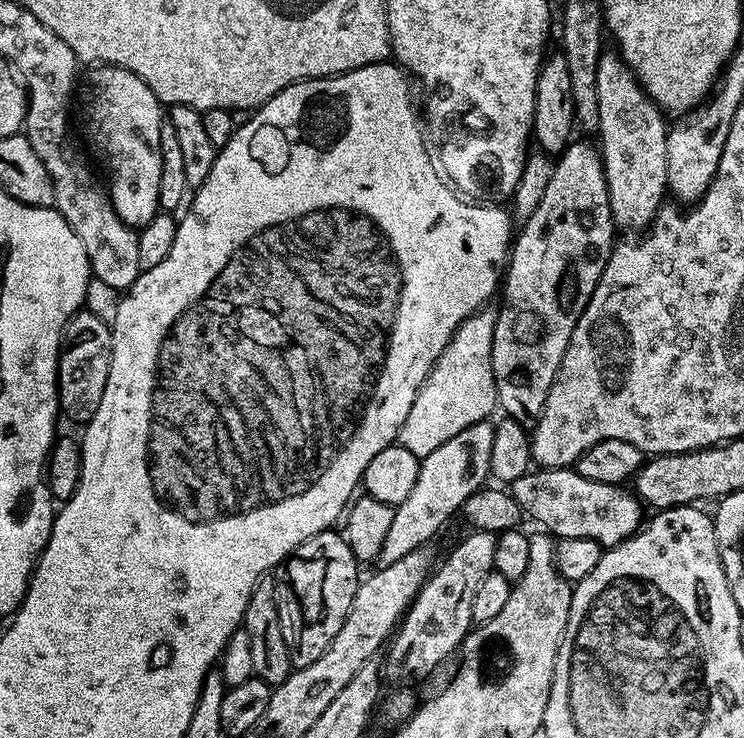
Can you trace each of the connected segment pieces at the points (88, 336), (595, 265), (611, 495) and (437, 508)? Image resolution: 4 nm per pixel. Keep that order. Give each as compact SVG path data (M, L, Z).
M81 310L75 312L70 322L64 327L58 358L58 398L60 399L60 416L73 420L79 426L87 426L98 414L102 398L106 394L106 378L110 378L112 361L112 330L110 325L94 313Z
M577 142L569 143L568 147L559 153L558 159L555 161L556 169L554 170L554 174L542 194L542 202L538 202L534 214L530 214L530 218L523 221L515 233L510 245L510 255L508 257L506 271L502 276L502 296L504 292L504 301L501 302L500 308L498 307L498 311L496 312L494 346L492 347L492 369L494 370L494 382L496 383L496 398L502 412L504 408L503 415L521 422L535 421L536 417L540 415L540 411L544 408L546 398L552 389L554 378L560 369L562 358L566 354L566 346L570 346L570 334L574 334L574 326L578 326L578 318L582 314L582 310L586 310L586 306L598 286L598 278L602 278L602 270L608 265L608 259L614 247L614 239L612 240L614 225L612 223L610 198L608 197L606 174L604 173L604 162L601 152L595 143L576 143Z
M571 467L532 470L527 476L518 478L510 485L512 497L518 502L521 513L526 514L527 519L529 516L530 519L537 520L540 523L537 525L543 531L556 538L590 538L598 542L604 550L630 539L635 532L640 531L642 521L645 519L645 509L641 501L629 489L629 493L626 489L627 487L619 484L603 484L594 482L590 478L582 478L582 474L578 474Z
M483 420L474 422L474 426L466 426L462 434L454 434L450 442L442 442L438 450L421 459L418 482L414 482L410 498L395 505L394 522L390 522L390 531L386 534L386 542L382 542L378 557L381 565L398 562L398 558L406 558L410 550L425 547L428 539L455 512L457 515L463 509L466 498L485 487L490 476L490 449L493 446L494 427L488 420Z

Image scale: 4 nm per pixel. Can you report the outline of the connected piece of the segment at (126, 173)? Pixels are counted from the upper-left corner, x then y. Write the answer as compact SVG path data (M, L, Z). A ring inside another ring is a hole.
M100 66L93 72L96 73L88 84L88 140L100 151L101 158L108 160L108 168L112 171L110 195L114 210L122 222L139 230L161 211L158 181L162 178L162 105L150 86L130 70Z

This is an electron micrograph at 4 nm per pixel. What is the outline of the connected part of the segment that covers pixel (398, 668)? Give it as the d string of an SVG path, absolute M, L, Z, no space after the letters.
M475 530L467 533L469 536L464 536L452 548L452 553L445 558L444 561L439 561L438 567L429 575L429 578L420 588L420 593L412 600L412 605L409 606L408 611L404 614L404 619L400 621L394 635L391 637L390 643L387 645L386 653L388 657L383 657L382 660L382 676L385 681L388 680L420 680L423 676L428 676L444 659L447 658L451 652L455 653L460 645L464 643L464 639L468 637L469 632L472 631L474 625L472 623L472 611L474 610L474 594L478 594L478 586L482 586L482 581L486 579L486 574L493 572L492 563L494 562L494 550L496 549L495 532L477 532Z

